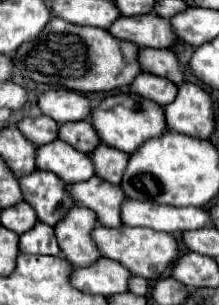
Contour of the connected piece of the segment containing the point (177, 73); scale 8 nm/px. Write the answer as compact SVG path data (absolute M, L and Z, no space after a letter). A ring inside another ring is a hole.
M139 48L139 68L143 72L167 78L177 86L183 84L183 72L179 62L171 50L155 50L155 48Z

